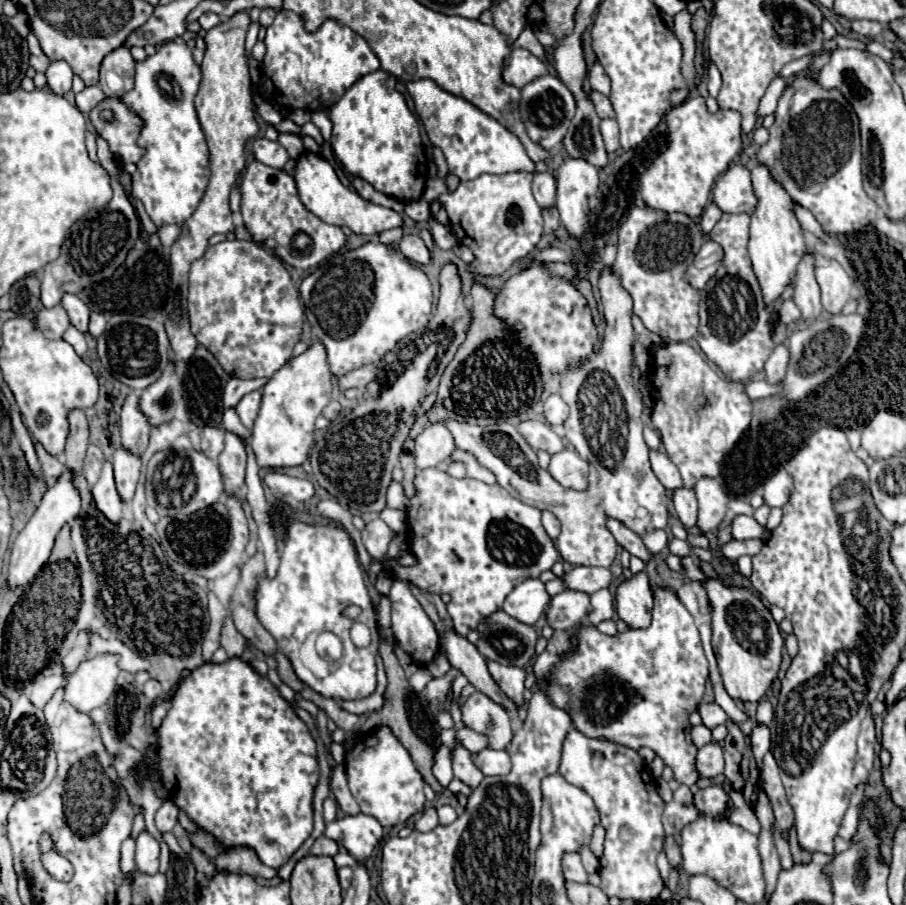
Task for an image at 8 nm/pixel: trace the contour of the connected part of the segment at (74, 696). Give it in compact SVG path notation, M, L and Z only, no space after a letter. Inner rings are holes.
M100 655L92 661L80 663L64 681L64 701L70 703L78 713L90 713L104 705L114 693L116 677L120 673L116 655Z

